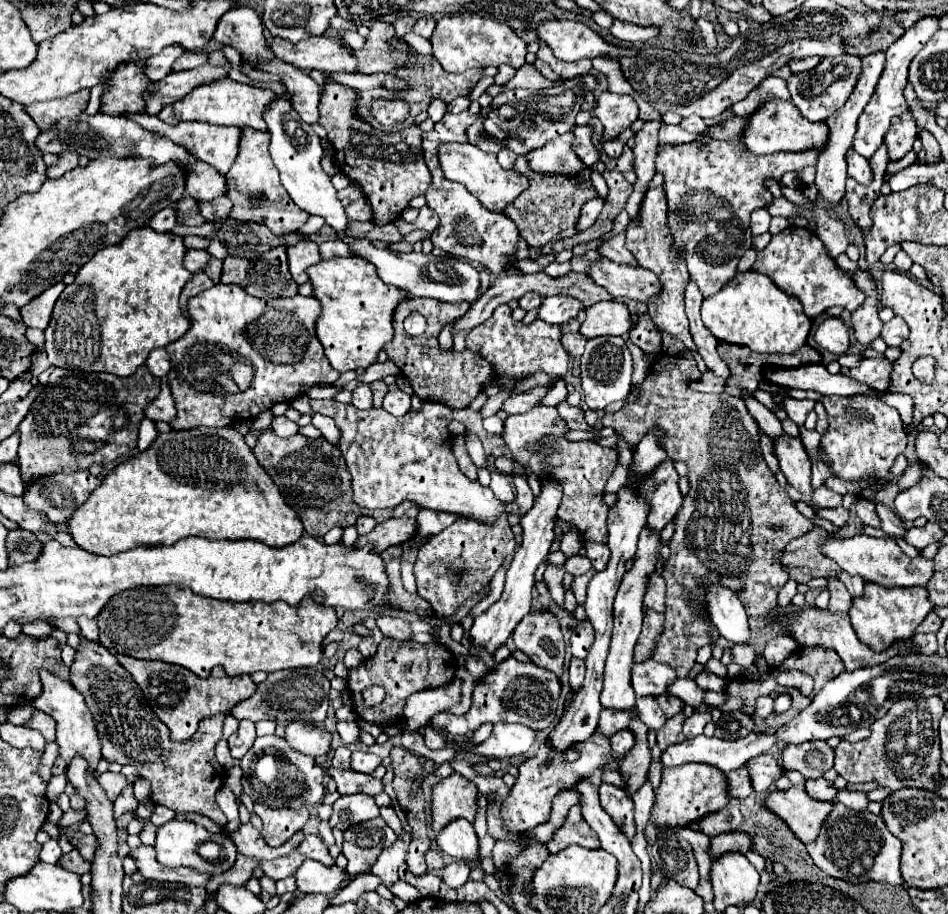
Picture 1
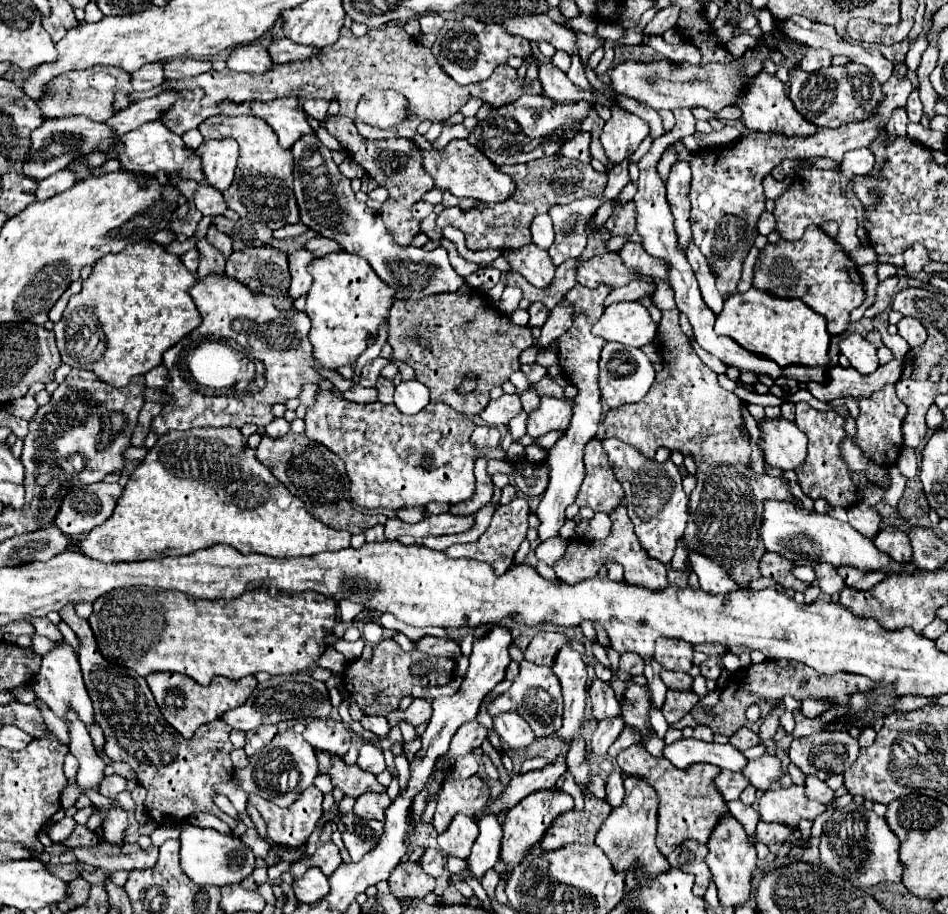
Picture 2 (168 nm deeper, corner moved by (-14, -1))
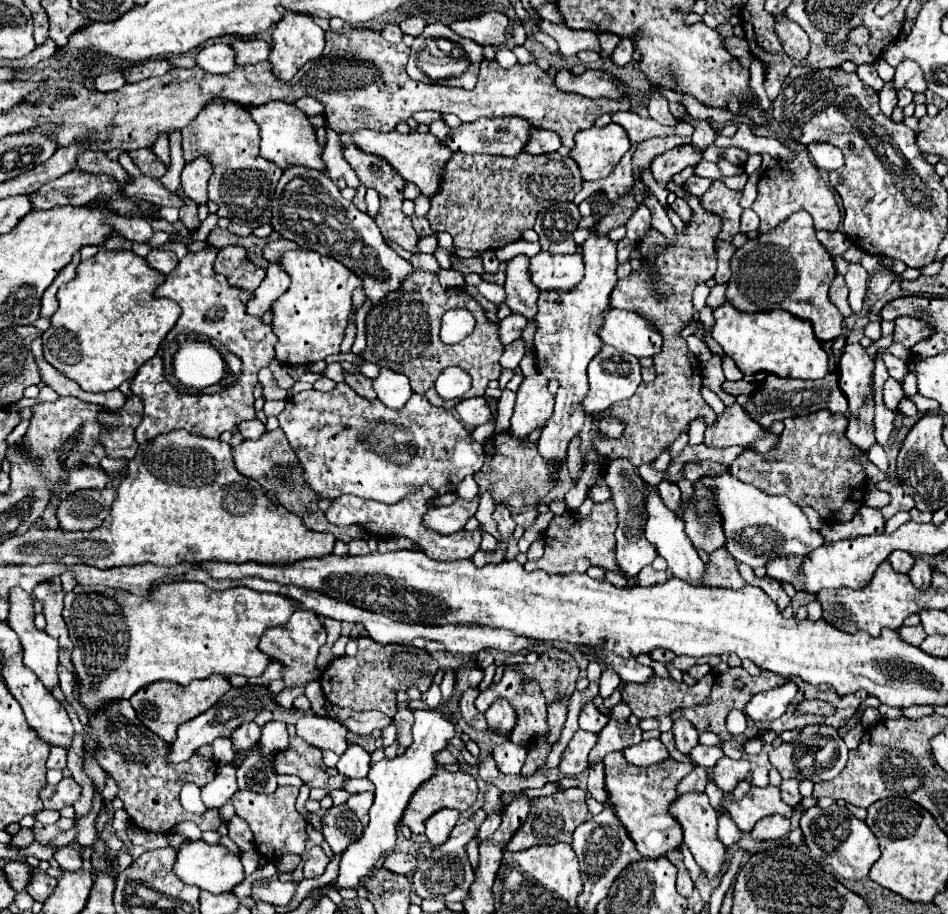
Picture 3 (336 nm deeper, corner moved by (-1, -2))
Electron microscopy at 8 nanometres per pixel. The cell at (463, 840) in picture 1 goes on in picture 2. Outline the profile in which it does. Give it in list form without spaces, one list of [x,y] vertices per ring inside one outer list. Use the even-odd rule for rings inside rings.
[[[458,814],[450,822],[448,830],[438,836],[438,846],[448,856],[468,858],[470,848],[474,844],[474,838],[478,838],[476,822],[464,814]]]

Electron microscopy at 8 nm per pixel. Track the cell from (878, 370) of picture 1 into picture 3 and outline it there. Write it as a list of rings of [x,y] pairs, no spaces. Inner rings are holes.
[[[827,373],[823,379],[817,381],[801,381],[801,379],[785,379],[777,375],[767,375],[763,381],[761,389],[751,395],[751,399],[743,405],[743,411],[761,423],[761,427],[771,427],[775,421],[785,421],[787,417],[797,417],[797,415],[809,415],[821,409],[829,409],[833,413],[847,413],[847,399],[839,389],[839,375],[837,373]]]

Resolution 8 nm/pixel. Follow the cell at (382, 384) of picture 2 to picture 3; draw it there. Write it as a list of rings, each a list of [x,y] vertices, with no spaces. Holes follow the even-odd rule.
[[[343,363],[343,373],[345,373],[345,383],[349,383],[349,387],[353,387],[355,393],[359,393],[365,399],[375,399],[377,397],[375,391],[373,391],[371,379],[363,377],[361,373],[351,373],[349,367],[345,367],[345,363]]]

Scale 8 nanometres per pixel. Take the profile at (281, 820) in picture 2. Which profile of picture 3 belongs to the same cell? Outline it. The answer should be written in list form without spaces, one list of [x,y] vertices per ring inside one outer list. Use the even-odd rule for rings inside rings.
[[[277,787],[275,793],[265,795],[265,793],[253,793],[253,791],[237,791],[233,795],[233,805],[235,805],[235,815],[247,821],[249,829],[253,831],[253,841],[255,849],[267,859],[267,861],[277,861],[287,853],[303,853],[305,843],[307,843],[307,833],[305,827],[307,823],[295,809],[295,801],[299,795],[299,787]]]

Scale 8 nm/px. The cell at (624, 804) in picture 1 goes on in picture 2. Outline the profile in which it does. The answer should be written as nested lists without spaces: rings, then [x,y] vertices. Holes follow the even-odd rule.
[[[612,772],[608,776],[608,782],[606,782],[606,802],[612,808],[622,806],[622,802],[624,802],[624,784],[622,784],[622,774],[620,772]]]

